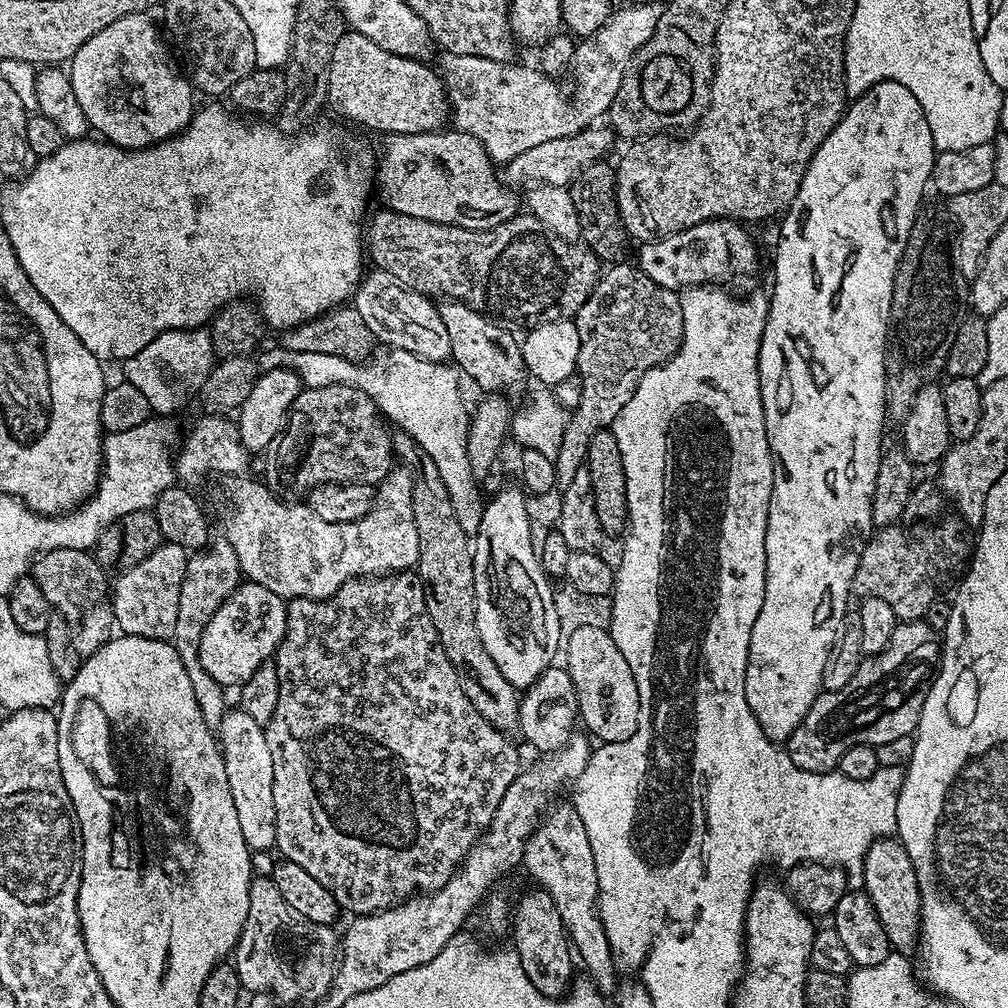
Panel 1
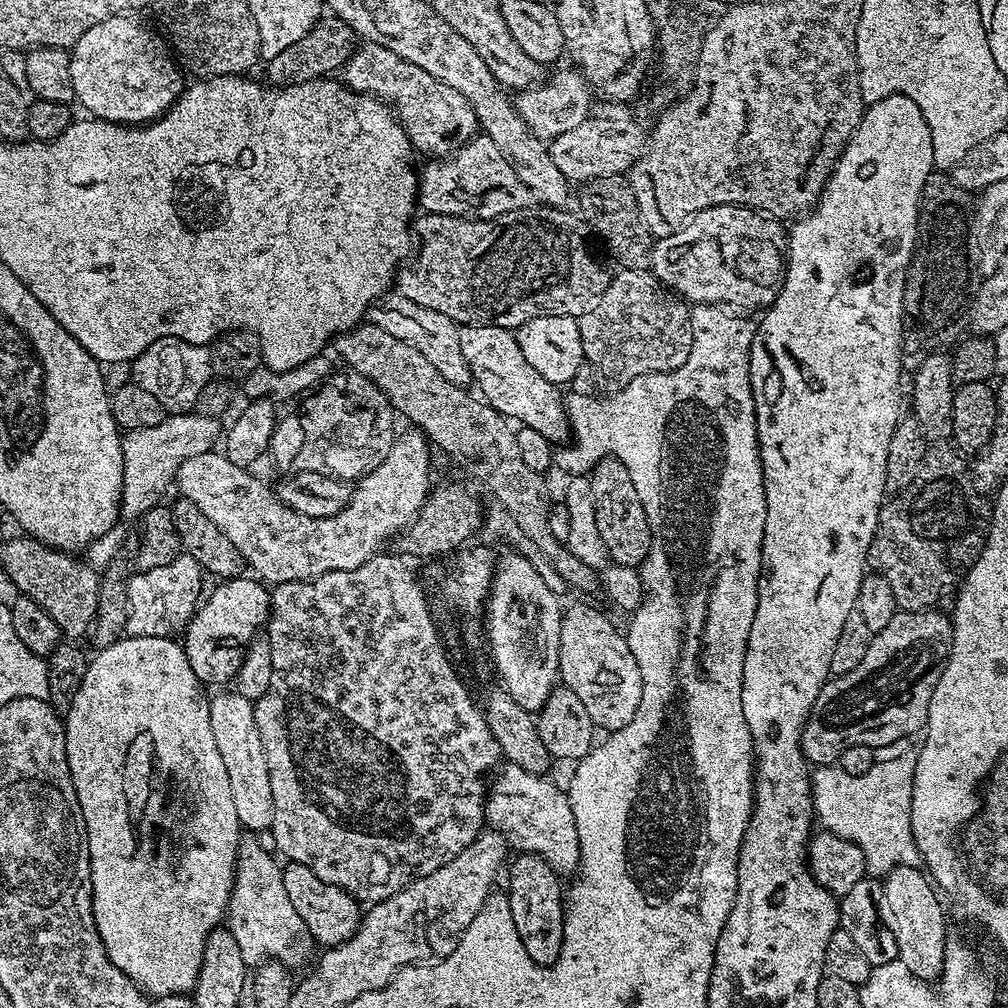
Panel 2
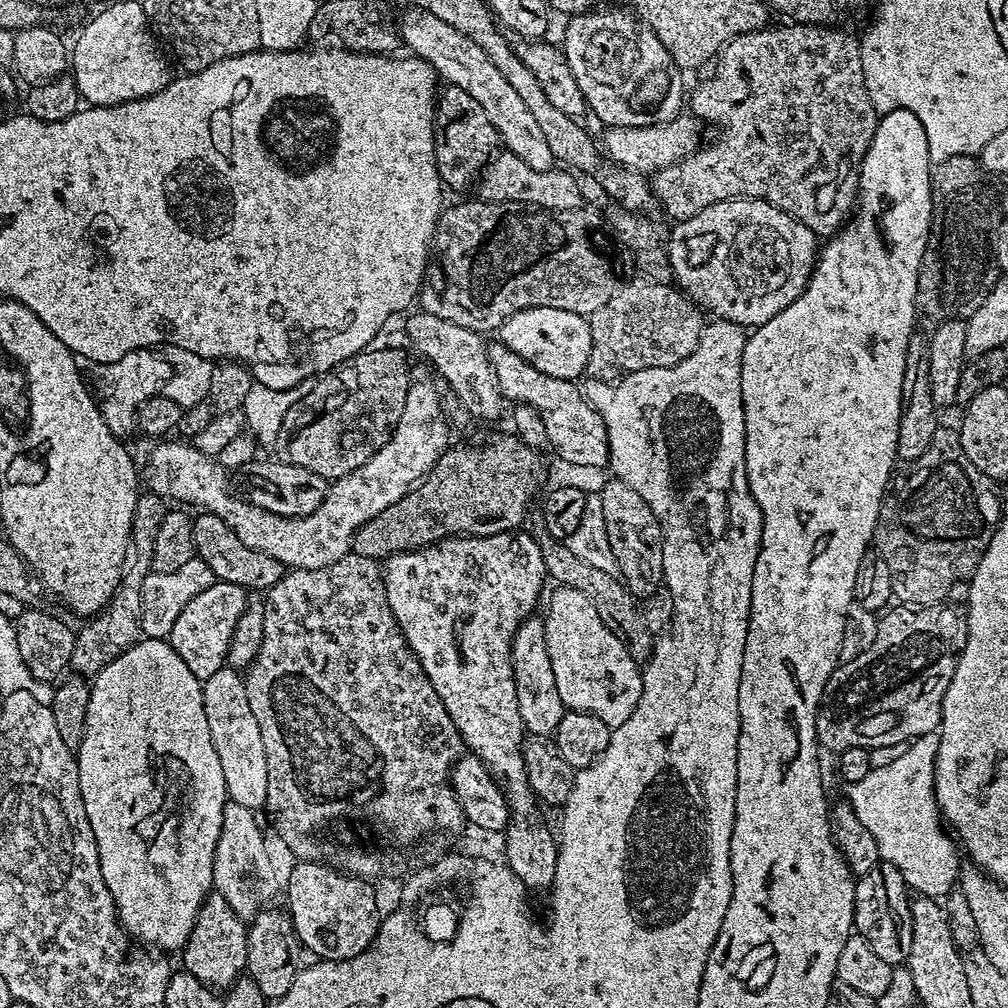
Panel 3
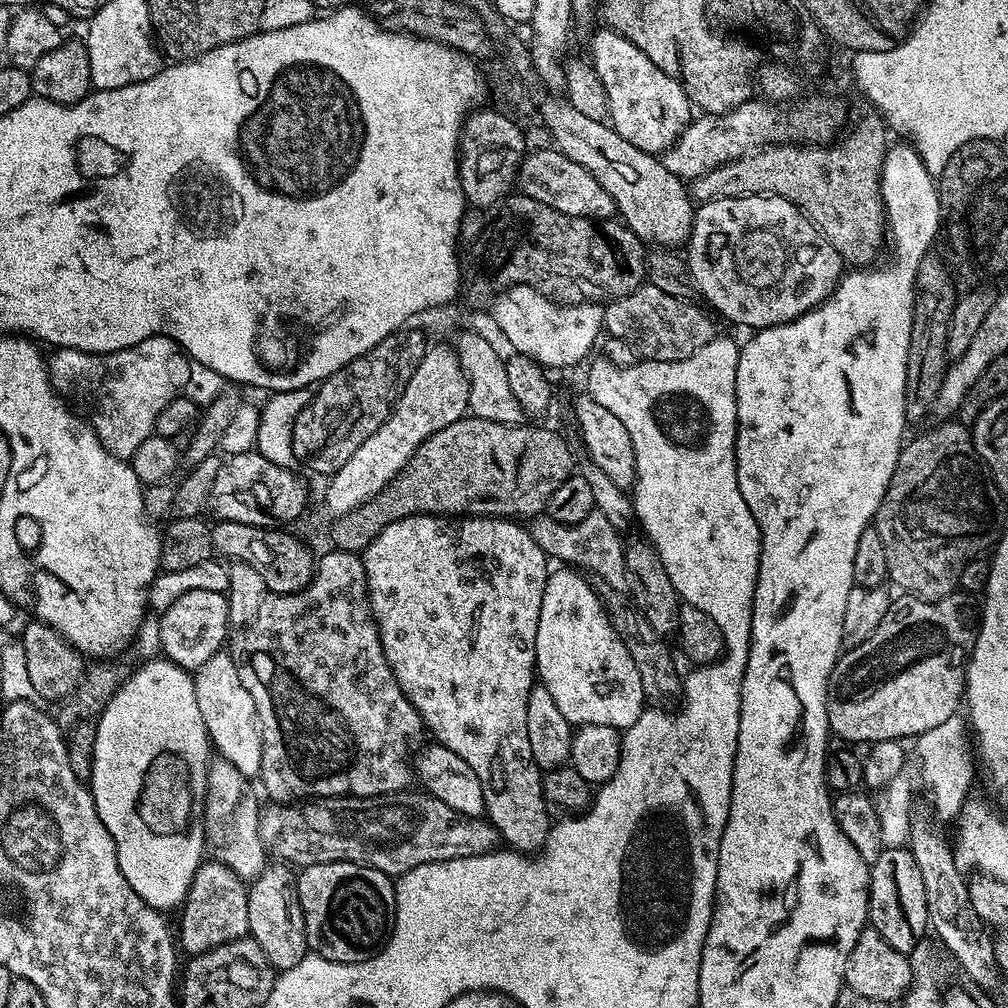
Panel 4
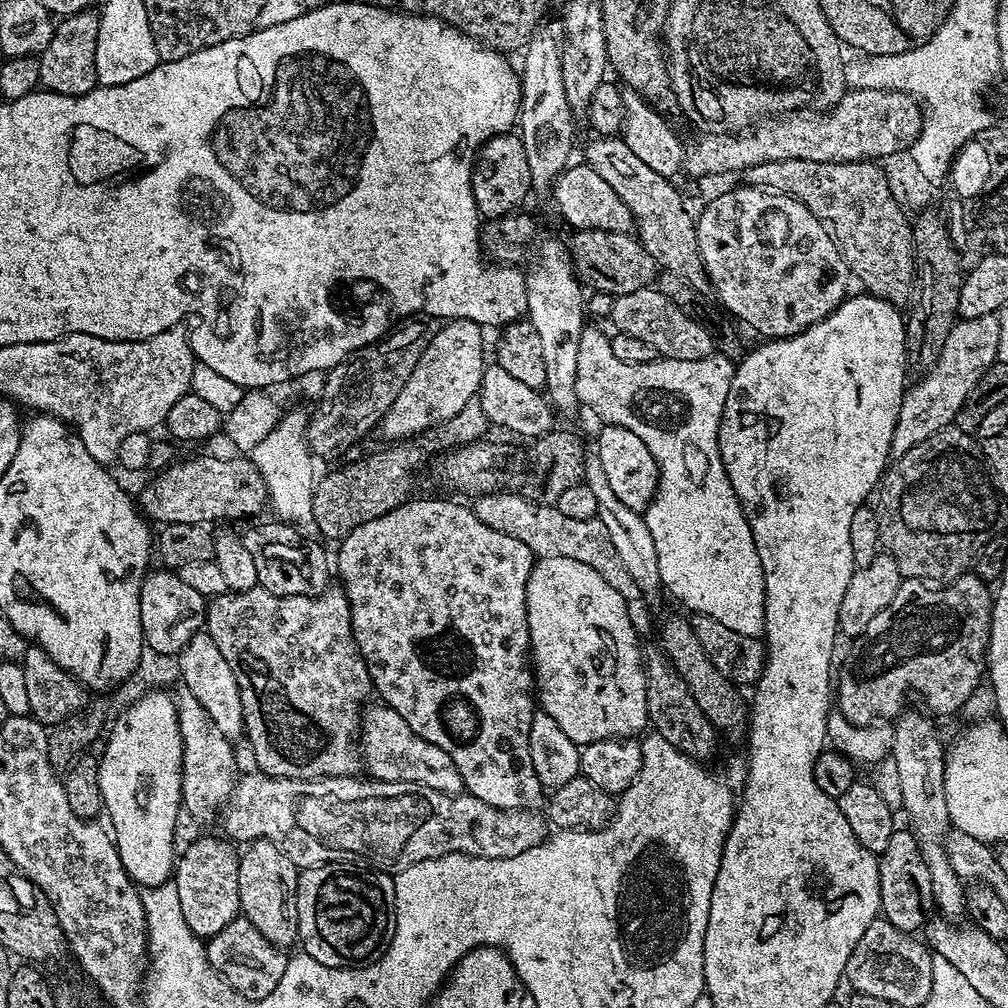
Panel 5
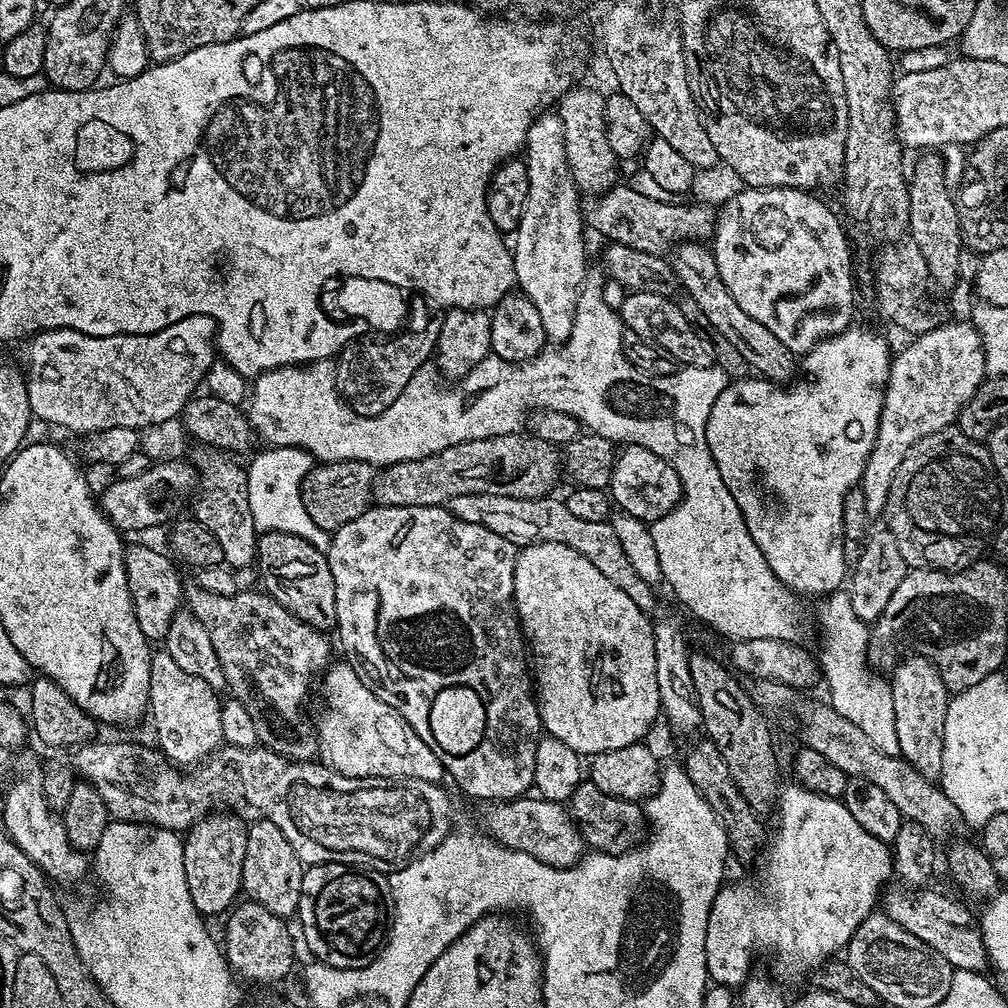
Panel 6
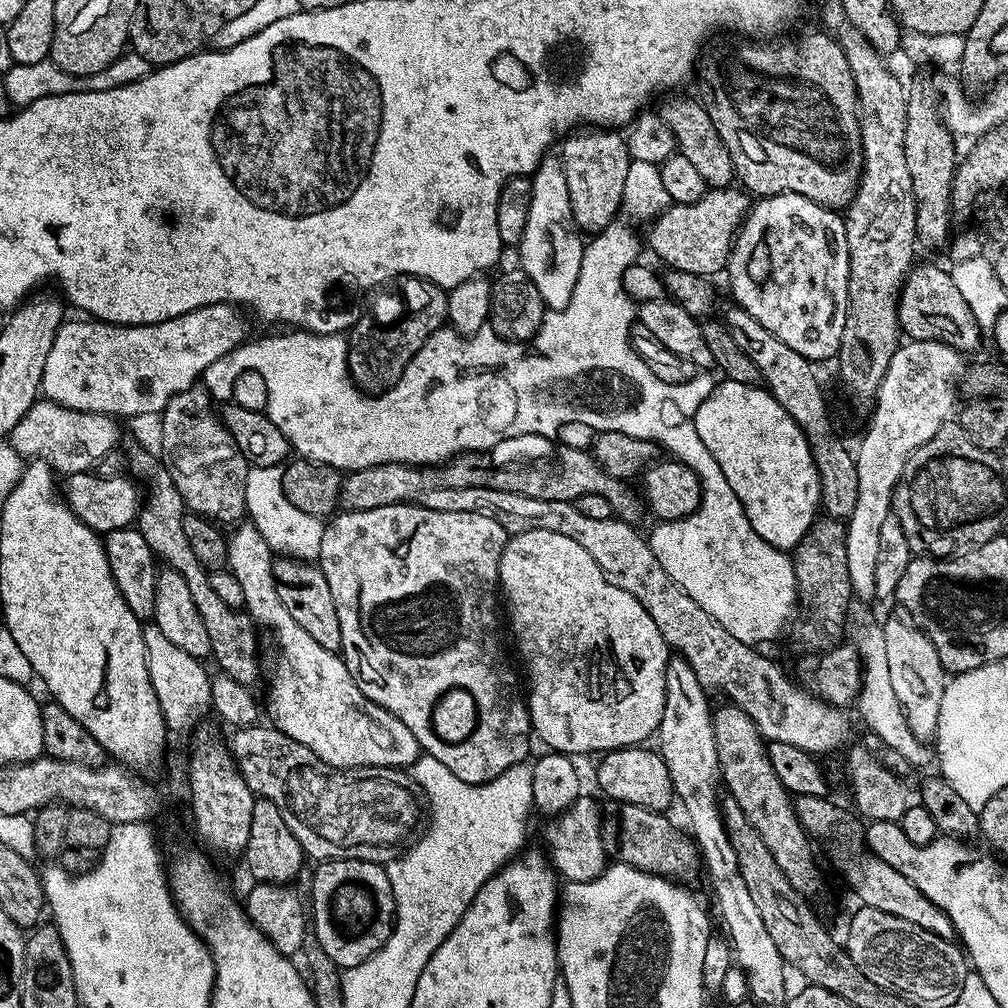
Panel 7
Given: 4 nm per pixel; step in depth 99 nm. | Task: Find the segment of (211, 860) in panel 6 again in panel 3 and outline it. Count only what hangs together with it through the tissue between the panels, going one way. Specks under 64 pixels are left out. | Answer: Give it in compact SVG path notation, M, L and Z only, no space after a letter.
M213 891L202 902L198 918L194 918L194 930L184 943L183 971L194 974L213 990L227 990L245 975L248 967L248 930L245 921L230 908L230 902L218 891Z

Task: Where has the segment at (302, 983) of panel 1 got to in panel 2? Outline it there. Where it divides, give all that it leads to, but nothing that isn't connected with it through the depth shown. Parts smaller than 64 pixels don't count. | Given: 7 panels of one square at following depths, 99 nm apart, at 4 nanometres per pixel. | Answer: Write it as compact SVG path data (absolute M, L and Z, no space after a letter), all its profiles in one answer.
M252 834L240 837L236 850L236 873L226 909L226 927L234 934L234 942L238 942L245 964L259 966L275 962L296 970L303 960L313 959L314 941L298 910L290 906L283 867L279 863L276 865L277 857L271 851L268 853L256 840L259 839Z

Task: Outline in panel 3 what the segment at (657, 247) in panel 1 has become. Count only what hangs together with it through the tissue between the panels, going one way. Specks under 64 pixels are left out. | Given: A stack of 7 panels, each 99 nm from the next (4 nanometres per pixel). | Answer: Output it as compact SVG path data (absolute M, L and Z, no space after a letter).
M765 200L718 202L714 206L706 206L698 214L691 216L689 220L679 221L675 227L676 229L674 227L671 229L668 238L668 257L670 258L675 283L705 313L713 312L711 314L713 317L728 320L732 324L739 324L745 330L761 328L766 322L770 322L770 318L774 318L774 314L782 314L782 310L786 310L786 306L790 306L790 302L794 302L794 298L798 298L802 294L802 290L808 285L808 279L812 277L812 266L815 264L818 255L818 237L816 233L811 232L807 226L802 222L798 222L790 214L783 212L781 208L775 208L772 204L766 203Z

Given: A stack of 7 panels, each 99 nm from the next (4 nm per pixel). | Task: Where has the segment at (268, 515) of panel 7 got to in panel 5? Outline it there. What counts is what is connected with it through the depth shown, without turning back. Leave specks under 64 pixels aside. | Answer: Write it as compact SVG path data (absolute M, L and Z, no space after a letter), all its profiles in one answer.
M300 408L285 411L277 420L274 430L258 442L250 453L252 465L262 474L268 491L267 507L277 521L293 526L312 524L312 494L314 491L314 476L312 480L312 463L314 457L308 446L309 413Z

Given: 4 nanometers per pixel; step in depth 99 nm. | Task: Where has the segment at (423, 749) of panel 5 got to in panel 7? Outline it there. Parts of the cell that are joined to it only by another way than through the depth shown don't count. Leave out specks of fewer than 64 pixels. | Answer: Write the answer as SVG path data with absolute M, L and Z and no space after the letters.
M244 522L235 529L233 536L227 537L228 542L228 566L227 571L234 574L234 578L238 578L238 582L242 585L242 598L244 599L244 608L249 616L252 617L253 624L257 629L272 632L272 636L276 639L276 669L272 672L272 681L268 684L268 708L266 704L266 712L272 715L271 723L282 734L286 734L290 738L294 738L294 742L298 742L302 746L306 746L306 750L310 750L314 754L318 754L318 758L322 758L322 762L326 762L335 768L399 768L407 769L415 760L422 755L422 749L418 738L414 738L414 734L410 734L410 730L406 730L406 726L398 718L394 718L394 714L390 714L390 710L386 710L382 706L378 706L370 698L366 698L366 694L362 694L362 690L358 690L358 682L354 682L354 678L350 674L350 670L344 664L343 655L331 652L330 650L322 650L322 646L318 646L318 642L314 642L314 638L310 638L310 634L306 634L306 630L302 630L302 626L298 626L298 622L294 622L294 618L290 618L286 606L282 606L282 598L278 598L278 590L274 582L274 570L272 562L274 553L272 547L266 542L266 538L262 538L262 534L258 532L255 526L250 522Z

